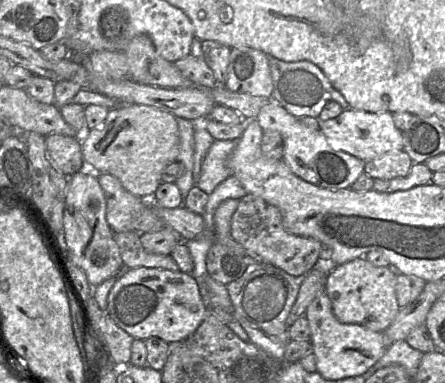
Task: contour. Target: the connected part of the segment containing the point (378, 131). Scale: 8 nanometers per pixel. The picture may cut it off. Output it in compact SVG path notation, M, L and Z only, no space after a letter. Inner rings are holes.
M348 108L339 116L320 122L320 131L333 149L346 152L366 163L384 154L403 150L402 132L396 128L392 114Z

